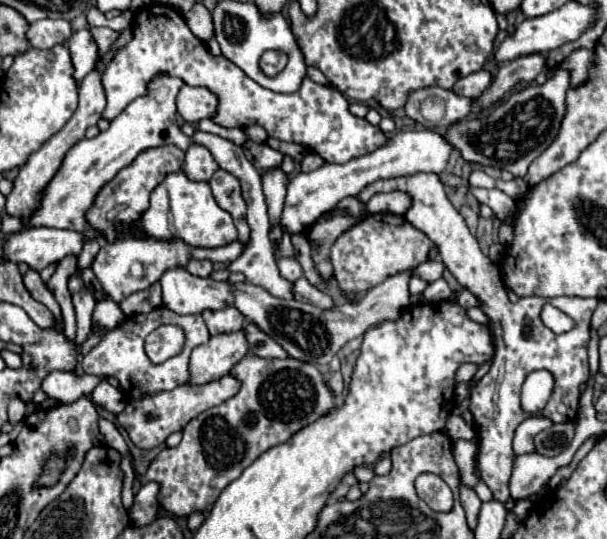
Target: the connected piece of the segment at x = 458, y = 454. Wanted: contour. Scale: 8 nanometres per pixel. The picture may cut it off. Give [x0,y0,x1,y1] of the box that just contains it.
[452,439,478,487]

